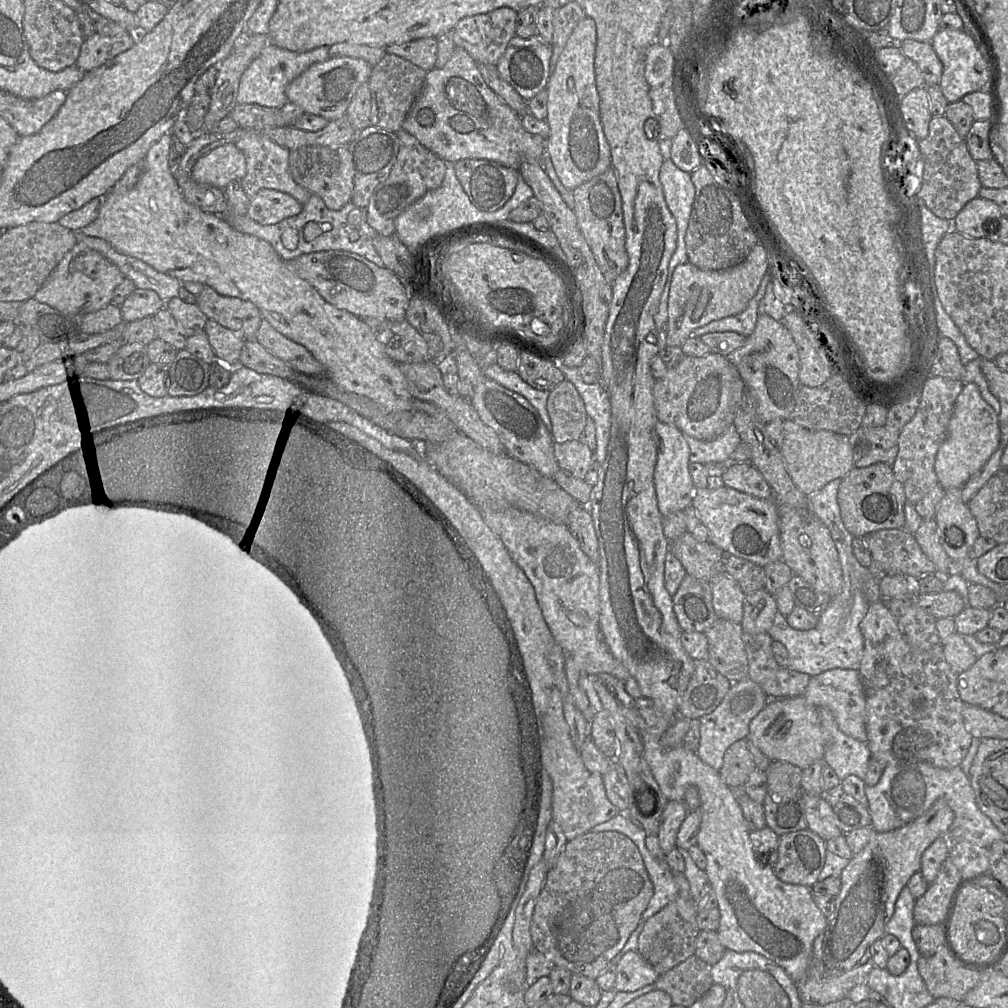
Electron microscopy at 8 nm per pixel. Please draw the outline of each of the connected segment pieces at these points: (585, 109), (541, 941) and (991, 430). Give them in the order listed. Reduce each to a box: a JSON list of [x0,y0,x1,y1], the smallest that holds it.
[[545,17,611,190],[530,831,653,980],[934,383,1000,489]]

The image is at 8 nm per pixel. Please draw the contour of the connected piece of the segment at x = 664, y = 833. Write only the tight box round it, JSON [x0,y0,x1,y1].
[658,800,689,853]

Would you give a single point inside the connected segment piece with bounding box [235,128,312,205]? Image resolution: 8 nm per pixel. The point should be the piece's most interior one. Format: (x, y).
(267, 165)

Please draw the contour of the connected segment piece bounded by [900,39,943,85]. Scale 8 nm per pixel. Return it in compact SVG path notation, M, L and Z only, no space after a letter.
M907 39L900 43L900 50L917 65L925 85L939 84L943 66L930 42Z

